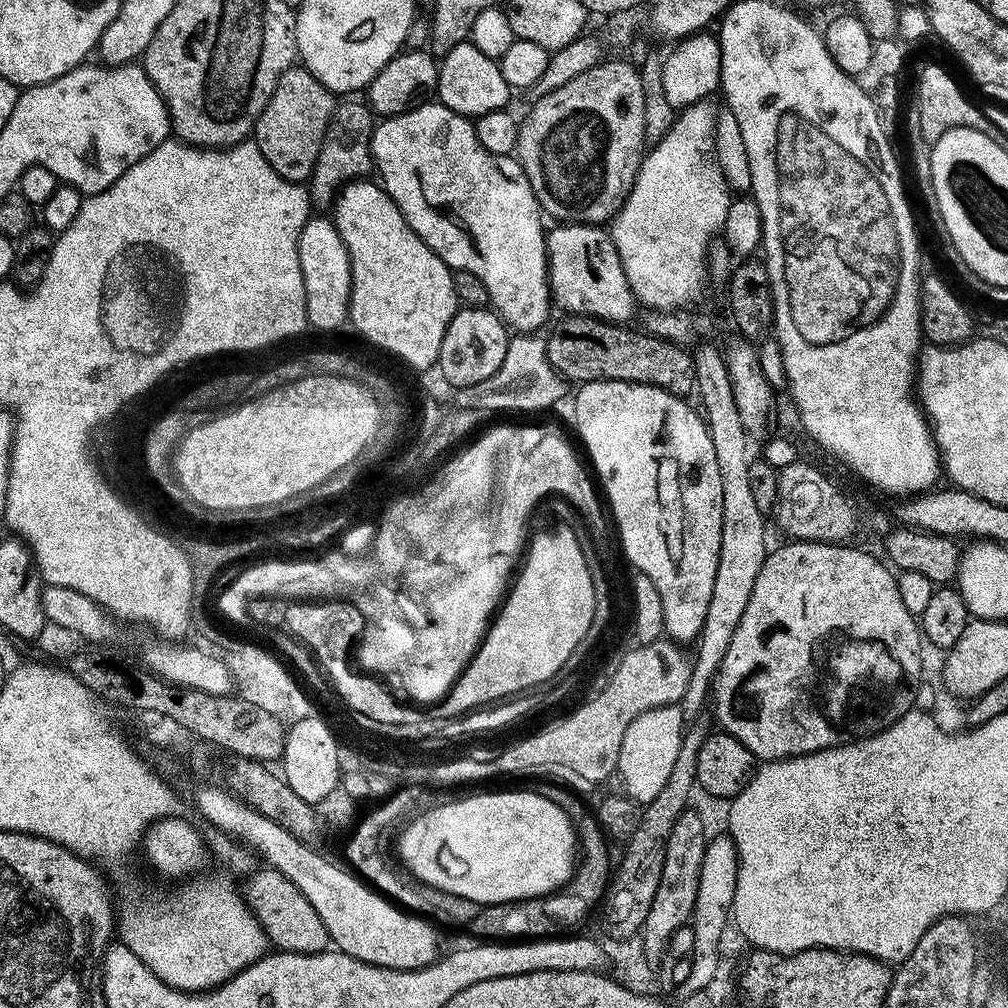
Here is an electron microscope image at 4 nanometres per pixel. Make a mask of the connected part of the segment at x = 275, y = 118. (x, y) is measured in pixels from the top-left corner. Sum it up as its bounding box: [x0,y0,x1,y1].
[256,66,337,181]

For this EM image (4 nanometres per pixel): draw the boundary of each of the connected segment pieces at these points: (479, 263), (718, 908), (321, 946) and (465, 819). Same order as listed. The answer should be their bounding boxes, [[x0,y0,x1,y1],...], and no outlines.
[[370,102,554,334],[675,835,739,1001],[242,866,329,954],[400,790,578,906]]

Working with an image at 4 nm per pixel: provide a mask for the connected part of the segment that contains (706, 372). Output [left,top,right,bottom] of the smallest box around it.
[678,343,768,720]

